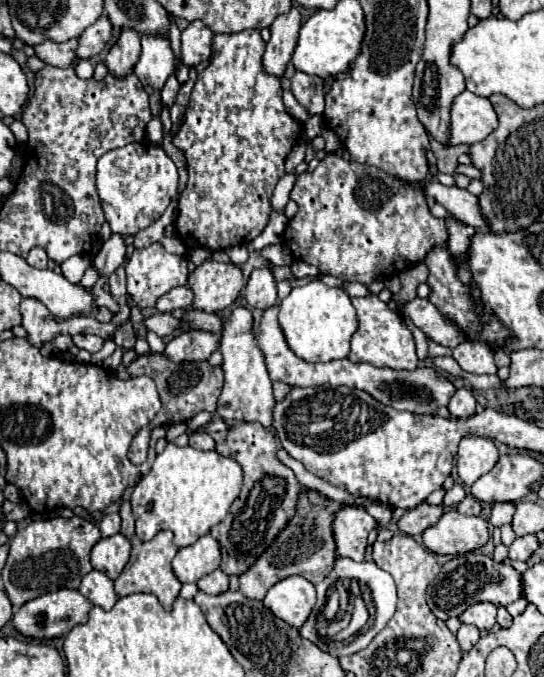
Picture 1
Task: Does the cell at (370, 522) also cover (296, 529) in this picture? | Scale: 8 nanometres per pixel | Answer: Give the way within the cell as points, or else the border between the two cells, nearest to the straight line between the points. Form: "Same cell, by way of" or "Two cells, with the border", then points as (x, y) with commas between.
Two cells, with the border (337, 556), (335, 541), (332, 535), (331, 528), (332, 517), (333, 514), (336, 512), (336, 509), (345, 506)

